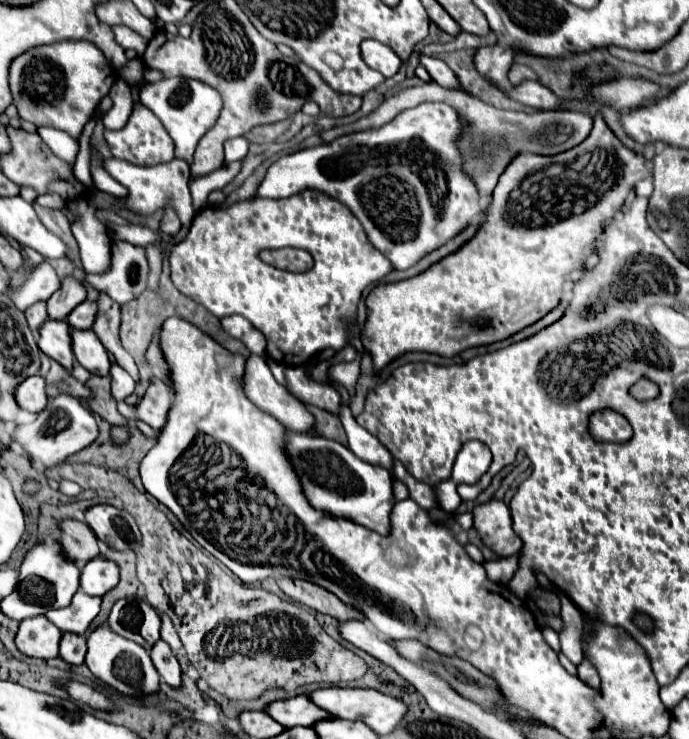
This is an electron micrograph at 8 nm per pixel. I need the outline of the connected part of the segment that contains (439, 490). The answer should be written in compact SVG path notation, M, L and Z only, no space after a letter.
M452 480L448 482L440 482L434 486L434 494L436 494L436 502L438 502L438 508L442 512L454 512L458 506L460 506L460 496L456 492L456 484Z

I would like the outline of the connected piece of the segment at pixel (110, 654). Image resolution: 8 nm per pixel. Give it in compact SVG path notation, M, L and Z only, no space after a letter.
M100 626L88 636L86 666L98 680L106 682L108 686L112 686L118 692L128 694L128 696L152 694L160 686L160 676L158 676L148 652L144 648L140 648L140 644L136 644L128 638L116 636L116 632L112 632L112 628L108 628L108 626Z

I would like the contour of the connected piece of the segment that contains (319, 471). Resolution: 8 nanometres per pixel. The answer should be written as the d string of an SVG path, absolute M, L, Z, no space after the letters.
M286 432L284 450L292 460L296 474L300 476L304 496L308 496L312 508L344 516L378 534L388 534L394 496L392 496L392 476L386 468L362 462L346 446L322 438L318 434Z

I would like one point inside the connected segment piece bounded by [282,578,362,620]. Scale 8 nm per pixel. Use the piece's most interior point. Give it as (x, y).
(302, 591)

